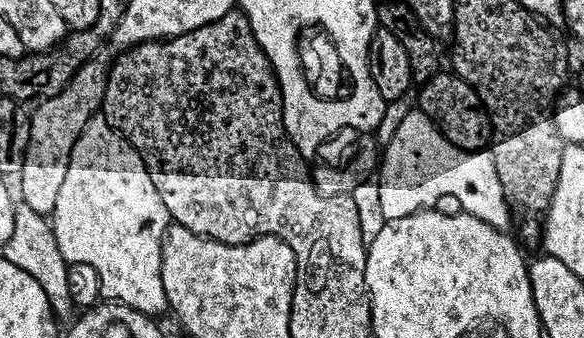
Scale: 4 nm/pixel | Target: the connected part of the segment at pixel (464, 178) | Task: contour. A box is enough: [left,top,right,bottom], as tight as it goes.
[378,109,510,229]

